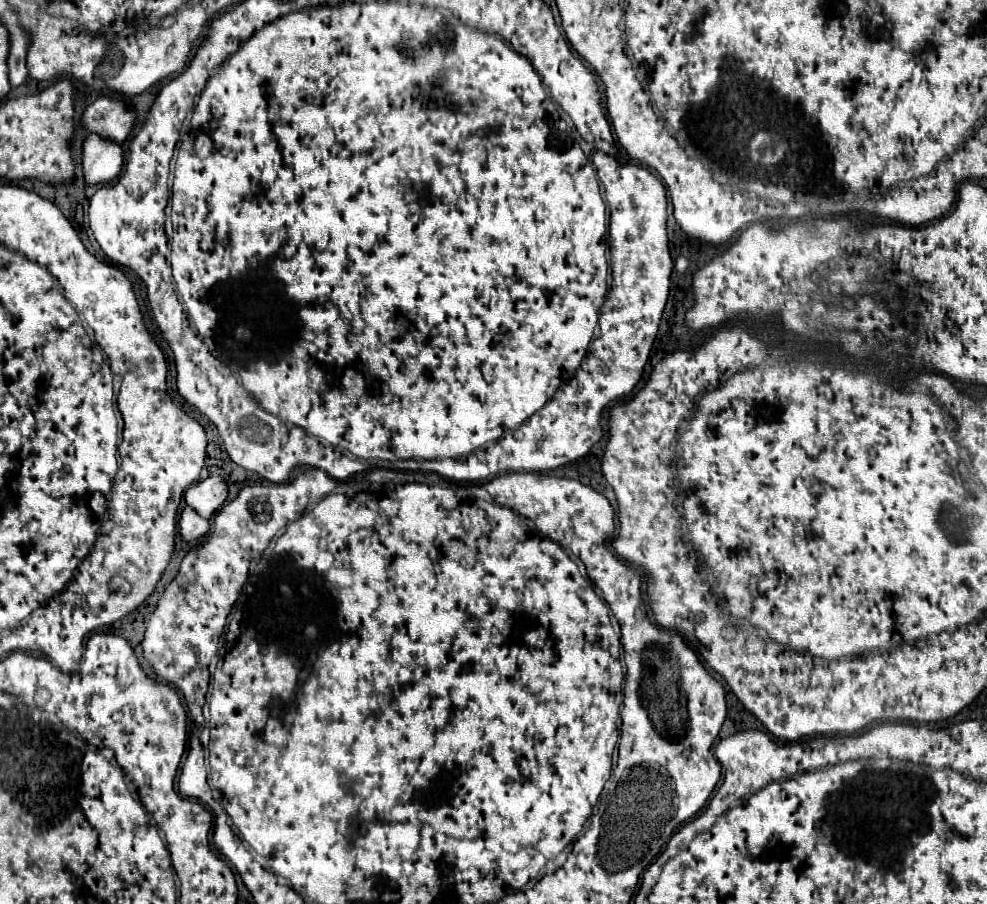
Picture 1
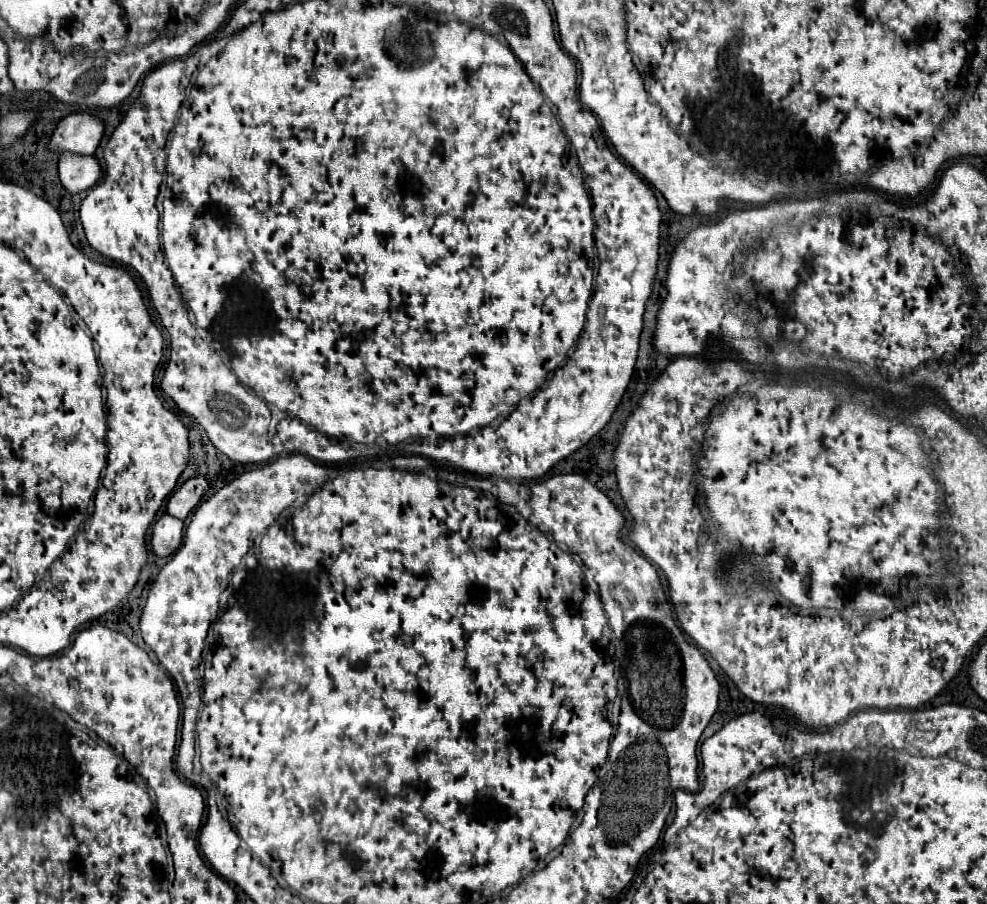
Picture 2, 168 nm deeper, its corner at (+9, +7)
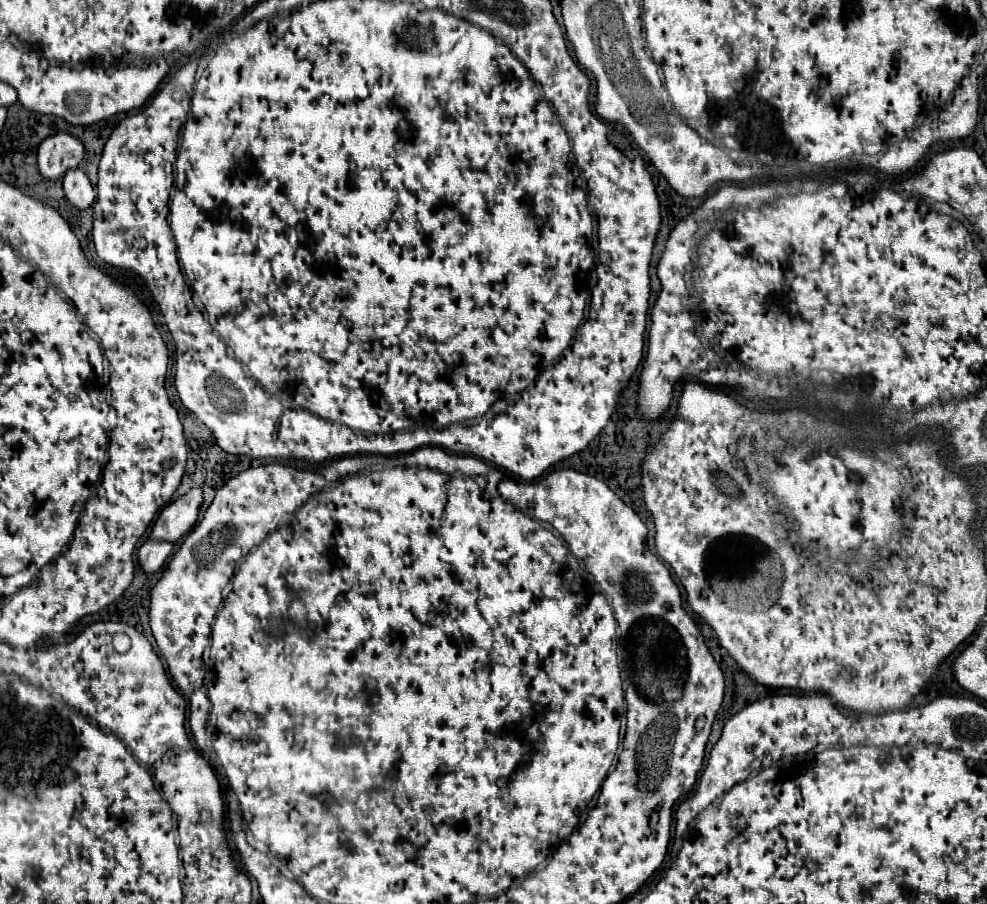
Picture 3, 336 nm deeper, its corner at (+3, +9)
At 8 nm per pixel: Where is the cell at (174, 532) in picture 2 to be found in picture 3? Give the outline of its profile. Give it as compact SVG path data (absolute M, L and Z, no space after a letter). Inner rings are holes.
M148 539L148 541L138 549L140 567L142 567L146 573L156 573L156 571L166 563L166 559L170 557L172 549L174 549L174 543L170 543L170 541Z

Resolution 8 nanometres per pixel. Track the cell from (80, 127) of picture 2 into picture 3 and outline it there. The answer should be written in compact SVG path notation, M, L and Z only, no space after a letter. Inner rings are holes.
M58 131L46 137L38 147L38 167L46 179L58 179L70 167L78 167L86 155L84 143L66 133Z

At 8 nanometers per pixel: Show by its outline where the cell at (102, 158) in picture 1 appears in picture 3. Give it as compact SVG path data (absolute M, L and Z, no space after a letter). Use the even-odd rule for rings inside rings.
M82 167L76 169L68 169L68 173L64 173L64 195L68 197L68 201L78 207L78 209L86 209L92 205L94 201L94 189L90 183L90 177L86 175L86 171Z

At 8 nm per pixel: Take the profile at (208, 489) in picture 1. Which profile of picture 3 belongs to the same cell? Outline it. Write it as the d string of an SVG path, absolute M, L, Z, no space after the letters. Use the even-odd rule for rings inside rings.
M194 487L160 511L150 537L152 539L160 537L164 541L176 543L182 535L186 535L194 527L200 505L202 505L202 489Z

